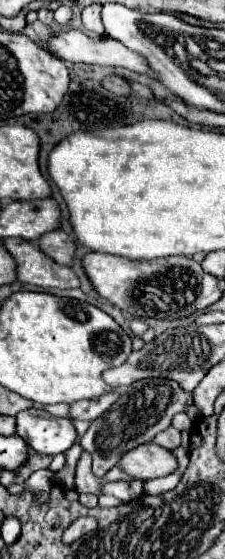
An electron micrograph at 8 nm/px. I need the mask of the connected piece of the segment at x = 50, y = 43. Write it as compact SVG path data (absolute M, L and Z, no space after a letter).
M65 27L63 31L47 37L47 51L63 61L127 67L131 71L145 73L151 79L155 79L143 57L129 51L123 43L111 37L93 39L75 27Z

